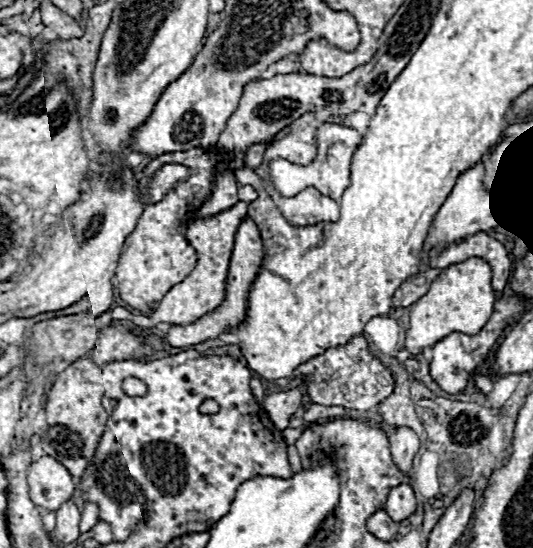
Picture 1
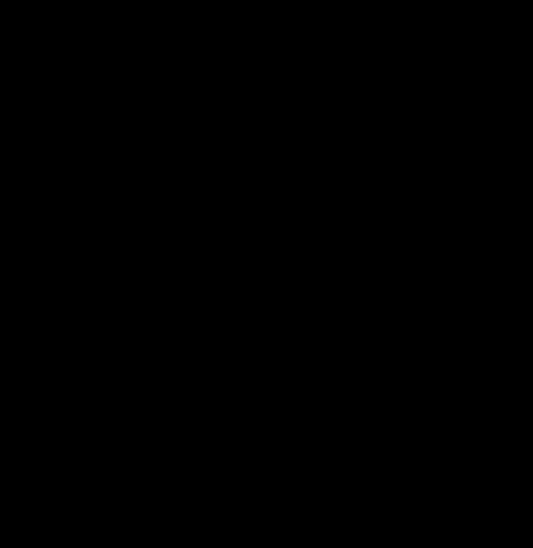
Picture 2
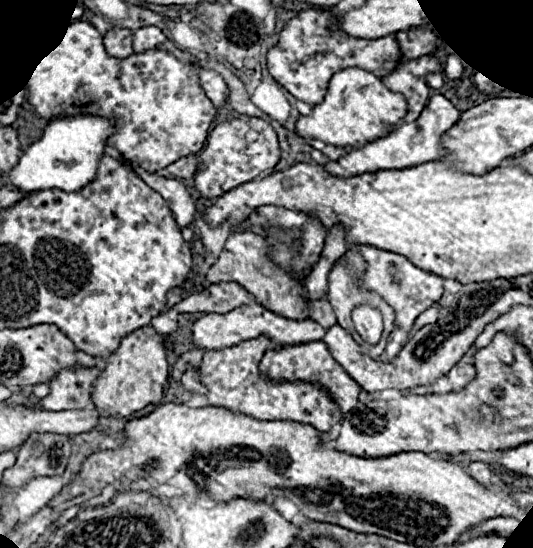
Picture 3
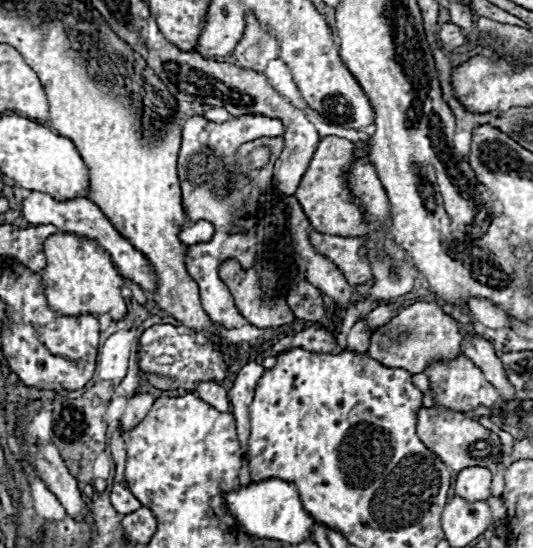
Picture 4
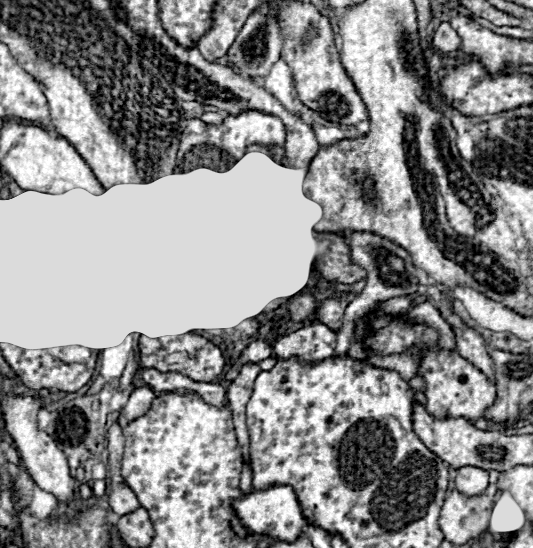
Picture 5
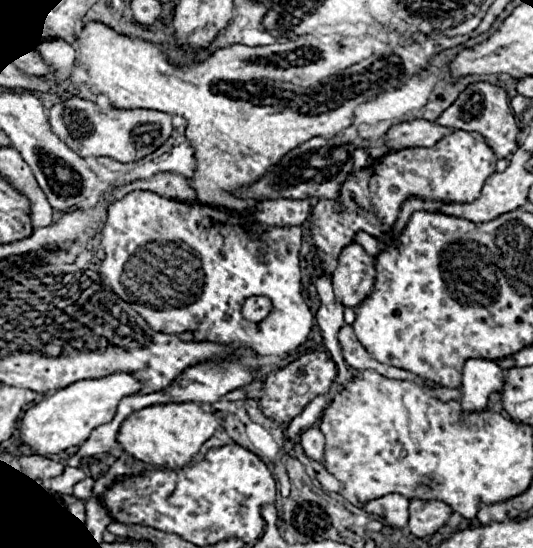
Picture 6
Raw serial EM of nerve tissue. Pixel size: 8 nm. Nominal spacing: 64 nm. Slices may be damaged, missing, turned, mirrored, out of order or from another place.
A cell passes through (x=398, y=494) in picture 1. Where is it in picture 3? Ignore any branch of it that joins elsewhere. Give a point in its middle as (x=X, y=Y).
(x=149, y=38)

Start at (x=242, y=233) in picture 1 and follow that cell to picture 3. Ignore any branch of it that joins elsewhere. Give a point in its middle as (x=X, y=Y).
(x=241, y=260)

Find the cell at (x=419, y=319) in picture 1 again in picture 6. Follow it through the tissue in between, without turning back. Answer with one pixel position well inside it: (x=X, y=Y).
(x=168, y=435)

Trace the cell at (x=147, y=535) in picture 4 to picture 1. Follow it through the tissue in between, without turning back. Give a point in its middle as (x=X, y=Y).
(x=380, y=526)

